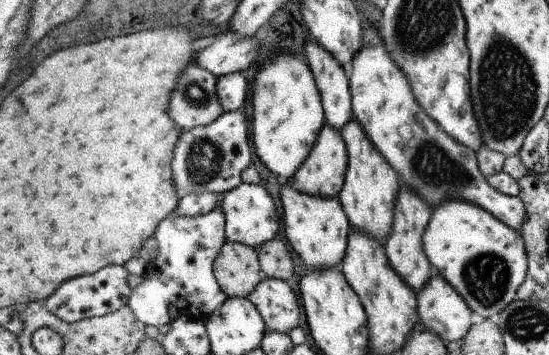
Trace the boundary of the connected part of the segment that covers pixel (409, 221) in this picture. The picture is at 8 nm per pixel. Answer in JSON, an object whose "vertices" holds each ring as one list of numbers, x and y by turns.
{"vertices":[[399,185,398,203,393,209,393,227,391,227,391,233,389,233,389,237,383,245,387,257,390,259,390,264,394,266,399,277,416,293,419,292,419,289,425,287,434,272,430,258,427,257,422,243,426,228,429,227,430,220,433,219,433,211,434,208,427,205,427,201,423,201,417,193,413,193,405,185]]}

